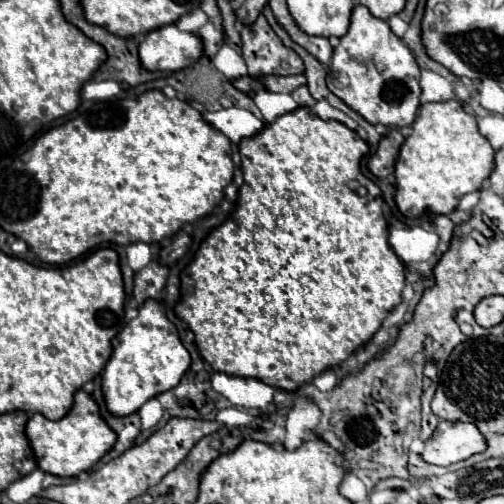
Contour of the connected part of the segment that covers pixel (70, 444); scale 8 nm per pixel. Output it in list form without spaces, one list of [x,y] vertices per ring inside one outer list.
[[[78,390],[78,394],[74,396],[74,404],[64,418],[52,422],[52,420],[44,418],[42,414],[34,414],[26,424],[26,438],[34,450],[38,468],[42,472],[48,472],[48,474],[54,474],[60,478],[72,478],[72,476],[78,476],[80,472],[88,470],[116,442],[116,434],[102,420],[98,404],[82,390]]]

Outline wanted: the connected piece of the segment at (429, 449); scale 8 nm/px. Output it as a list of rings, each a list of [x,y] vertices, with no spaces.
[[[444,420],[438,424],[432,438],[426,442],[422,458],[428,464],[448,466],[484,450],[486,450],[484,436],[474,424]]]

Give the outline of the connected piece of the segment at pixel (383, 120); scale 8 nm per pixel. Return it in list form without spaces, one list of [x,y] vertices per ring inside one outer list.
[[[356,6],[350,18],[348,32],[334,48],[334,58],[328,66],[328,88],[354,112],[366,118],[370,124],[384,126],[410,126],[420,106],[420,68],[406,48],[406,44],[394,36],[388,22],[374,18],[366,6]]]

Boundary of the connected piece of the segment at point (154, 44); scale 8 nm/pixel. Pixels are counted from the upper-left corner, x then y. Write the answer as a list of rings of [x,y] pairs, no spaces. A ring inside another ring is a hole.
[[[166,24],[146,34],[138,56],[144,70],[174,72],[194,64],[202,56],[202,42],[196,34],[182,32],[176,24]]]

